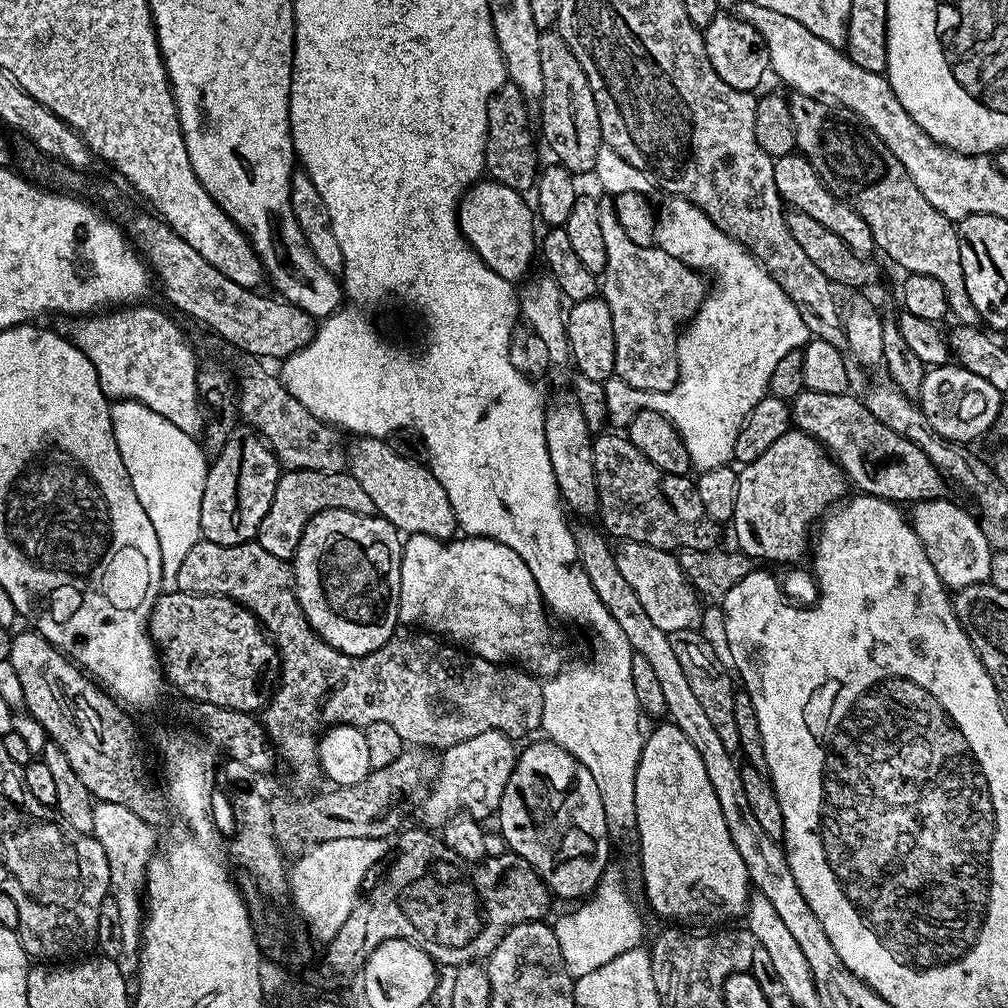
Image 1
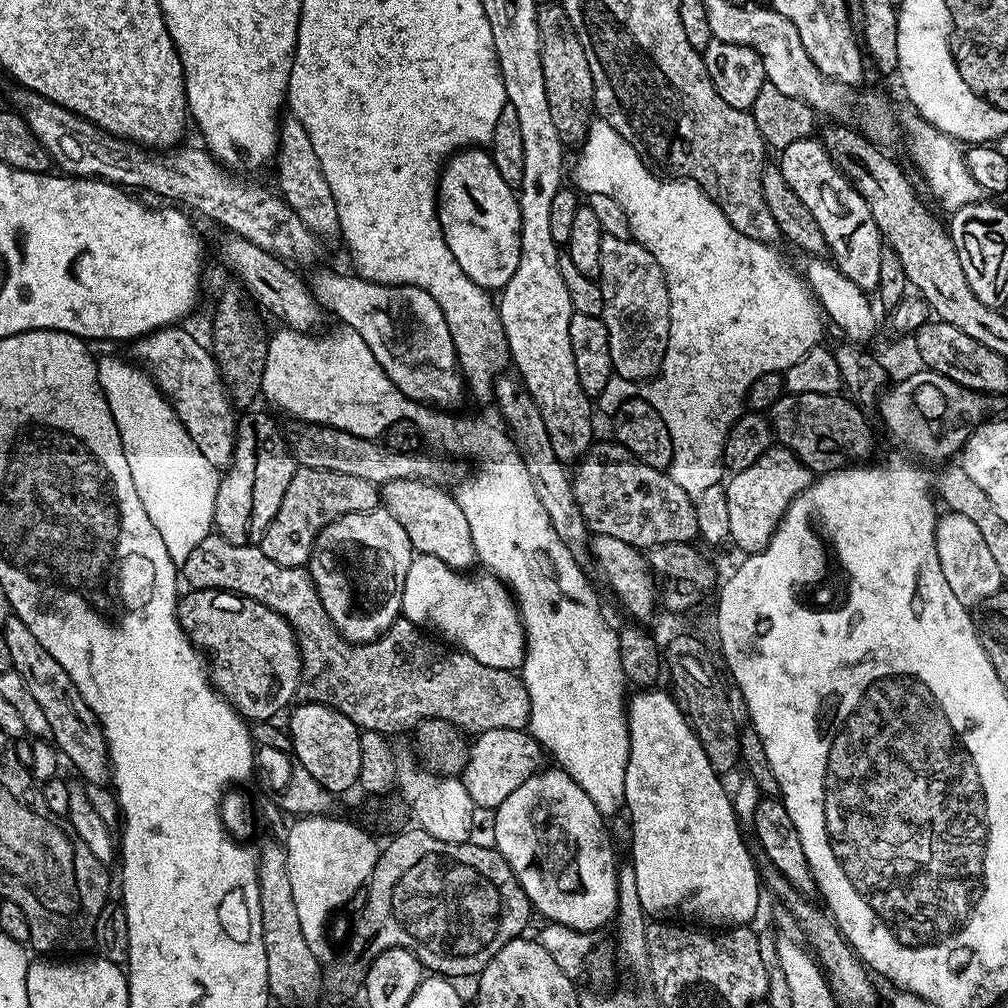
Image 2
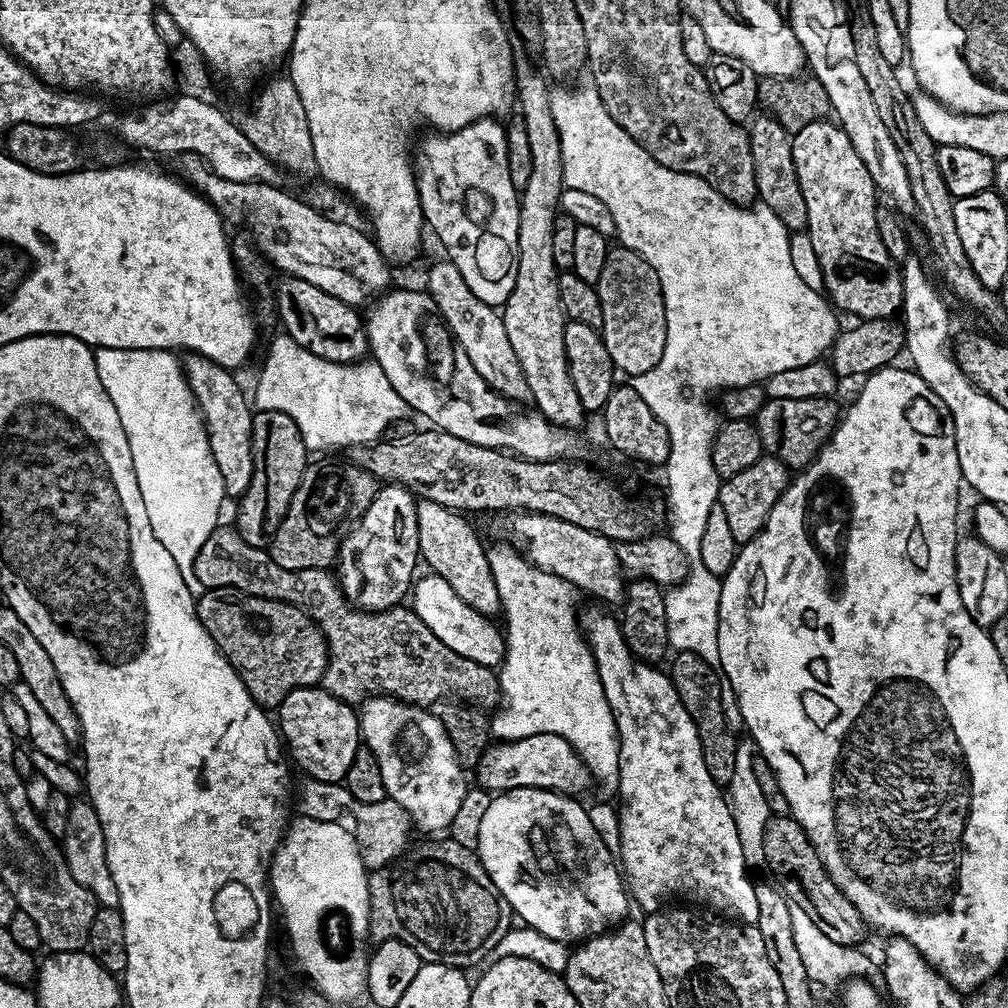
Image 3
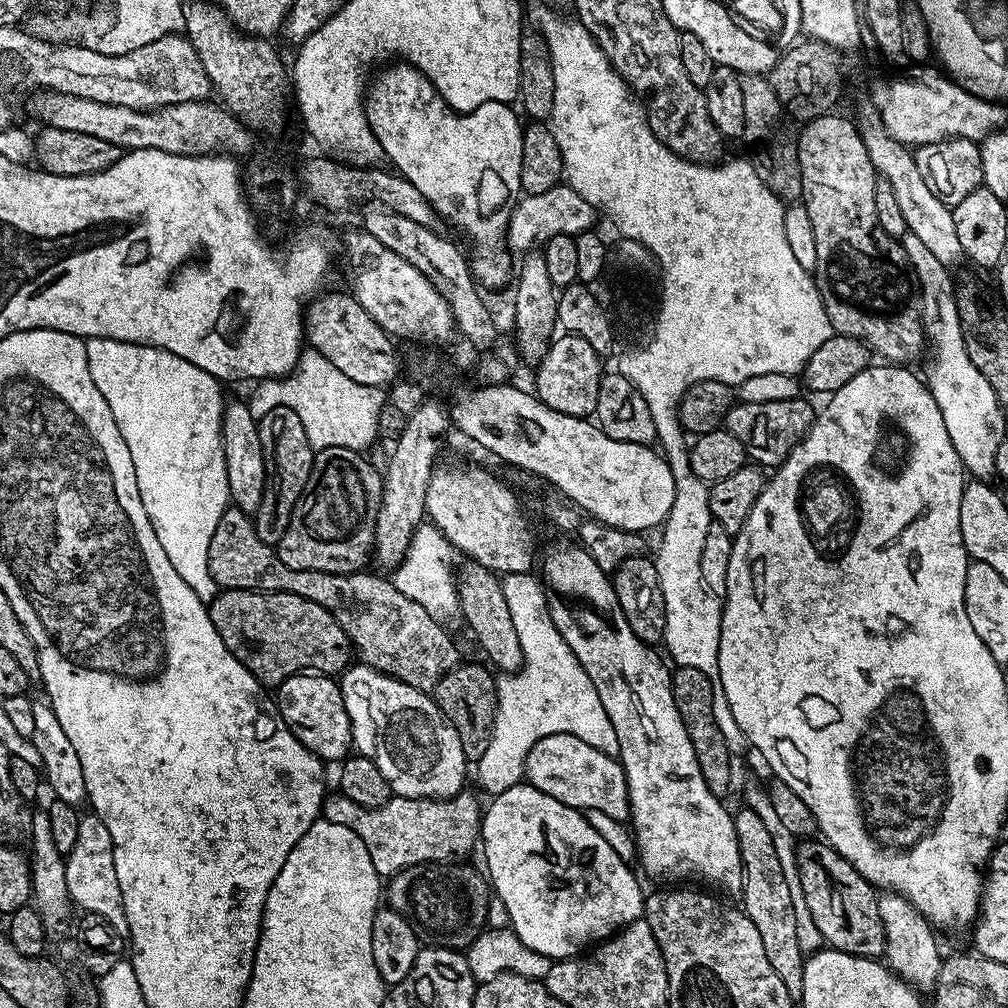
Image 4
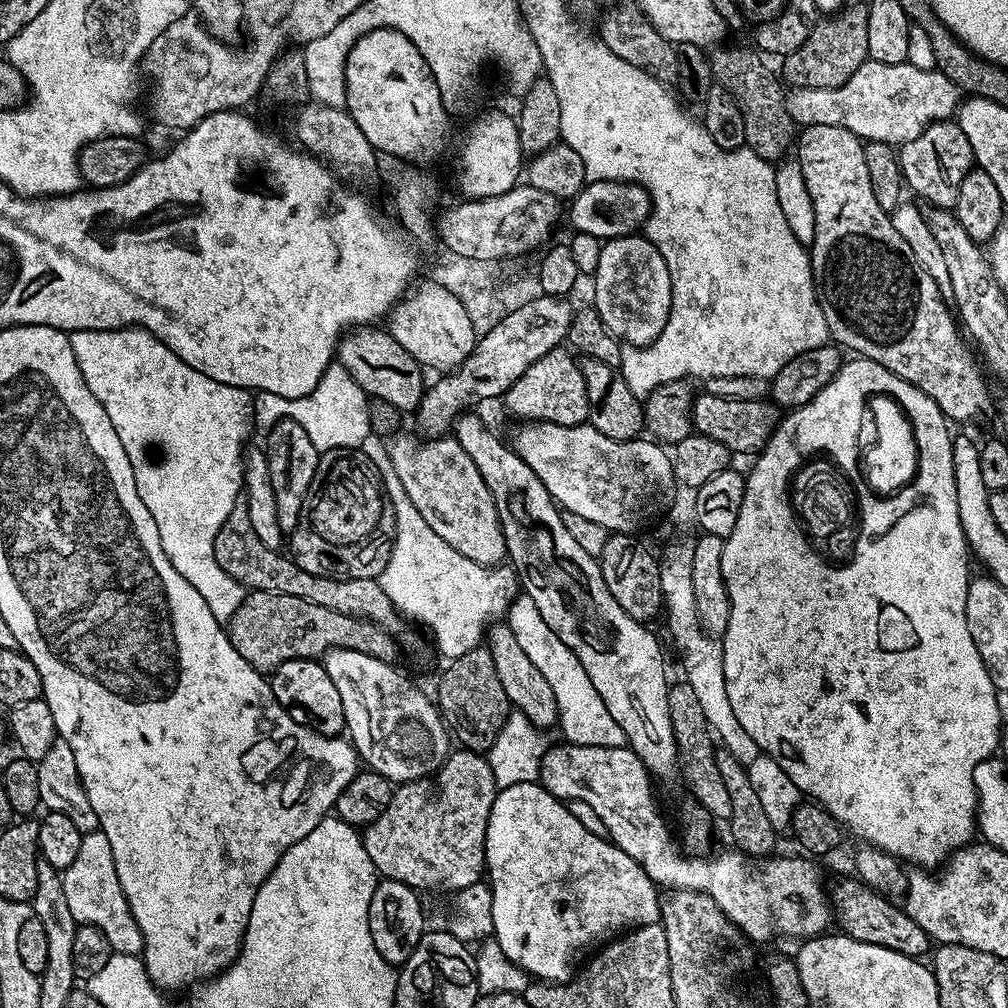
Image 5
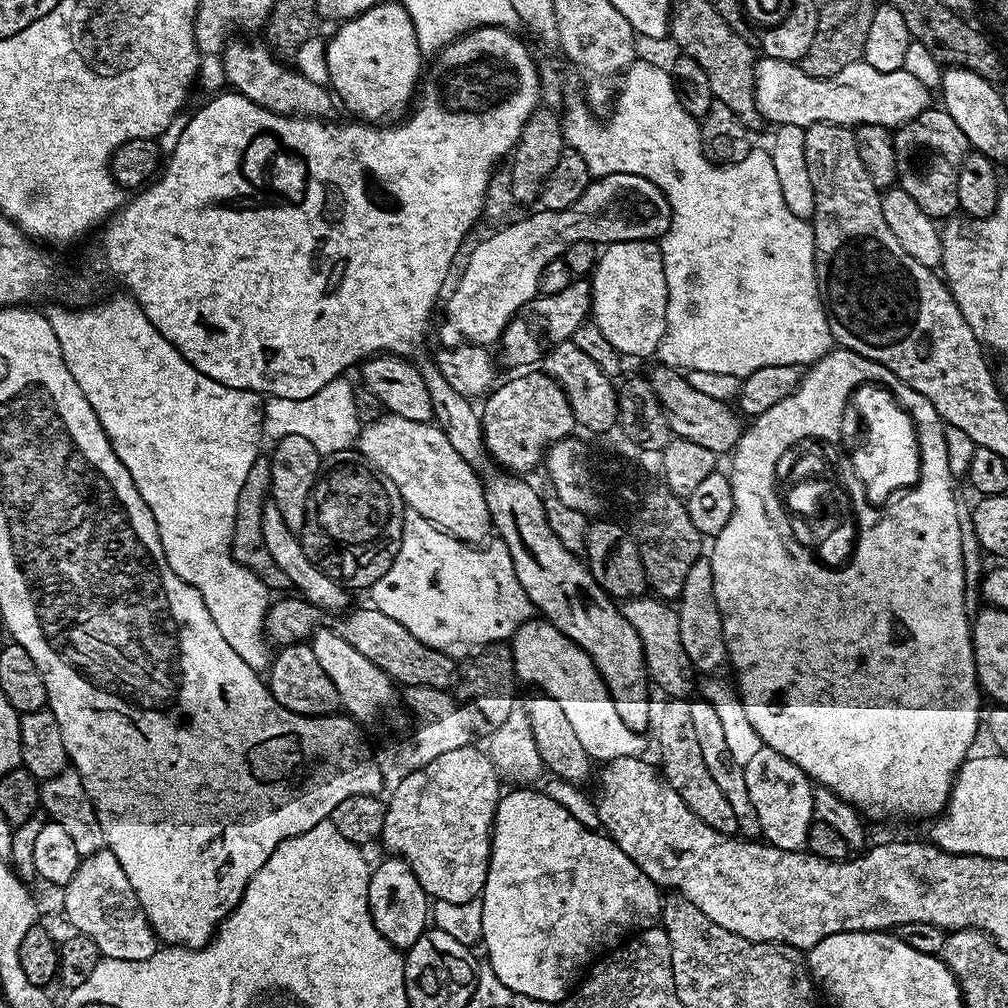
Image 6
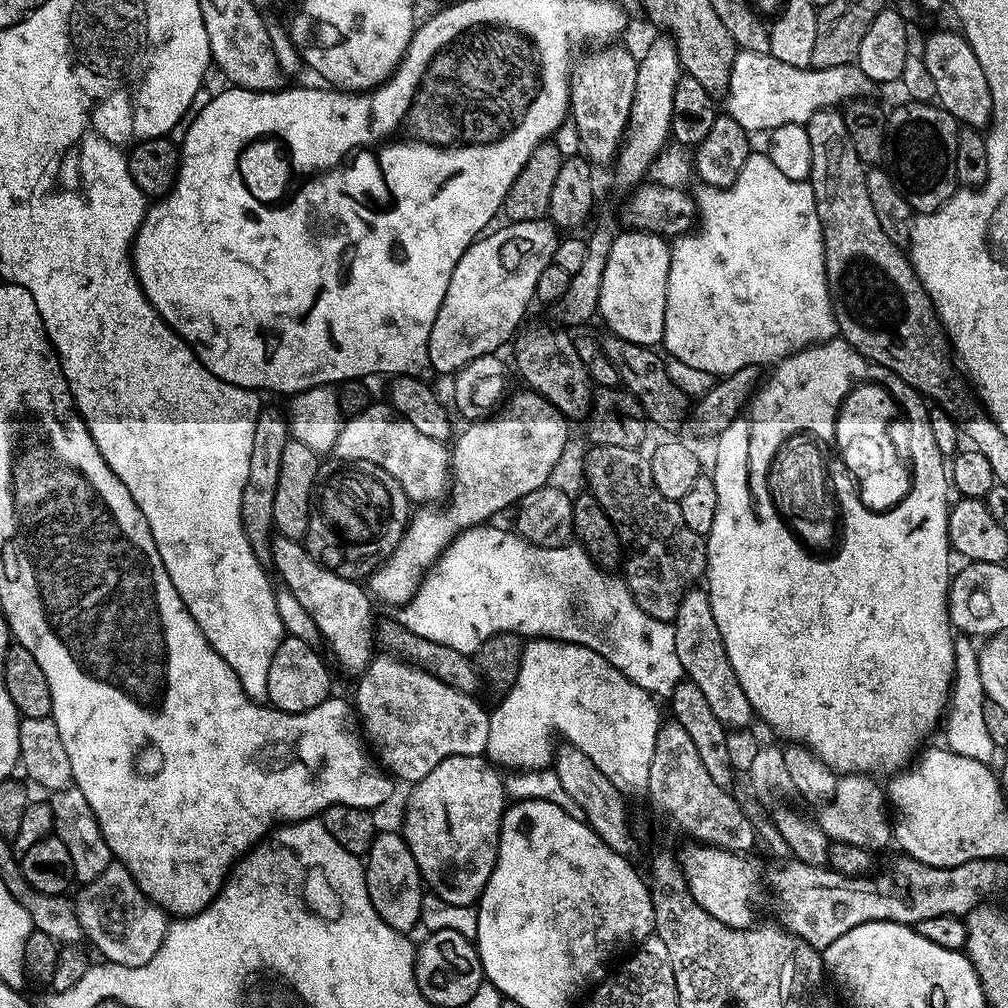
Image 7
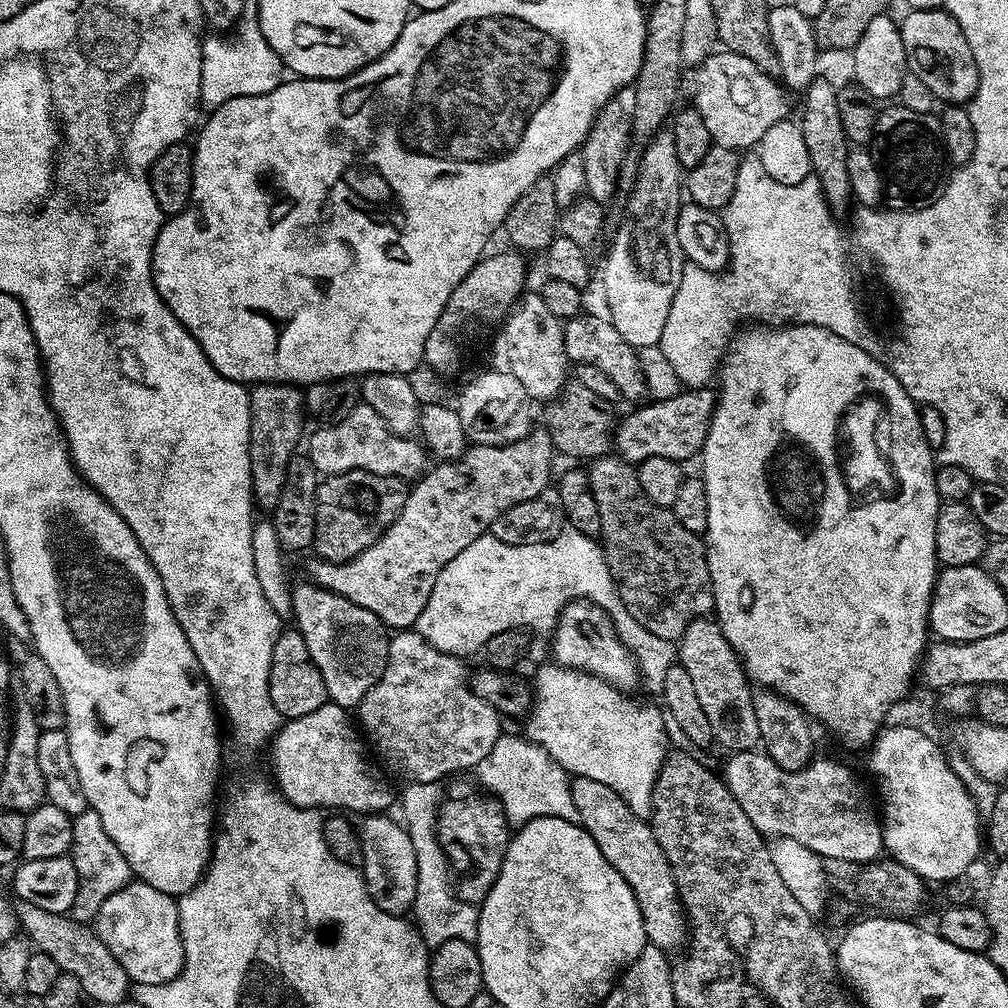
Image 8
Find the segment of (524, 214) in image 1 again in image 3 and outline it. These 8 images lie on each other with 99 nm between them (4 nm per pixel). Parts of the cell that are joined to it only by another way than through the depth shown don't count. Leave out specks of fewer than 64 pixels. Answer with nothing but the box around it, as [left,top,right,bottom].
[414,118,520,309]

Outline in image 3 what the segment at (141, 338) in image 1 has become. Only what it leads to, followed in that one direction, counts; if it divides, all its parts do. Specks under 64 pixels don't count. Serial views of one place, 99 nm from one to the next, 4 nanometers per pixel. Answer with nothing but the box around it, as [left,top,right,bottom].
[182,354,254,498]

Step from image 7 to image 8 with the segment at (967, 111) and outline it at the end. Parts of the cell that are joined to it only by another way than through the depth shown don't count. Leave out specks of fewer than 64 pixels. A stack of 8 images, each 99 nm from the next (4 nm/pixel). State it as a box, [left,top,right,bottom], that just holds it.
[899,8,980,106]

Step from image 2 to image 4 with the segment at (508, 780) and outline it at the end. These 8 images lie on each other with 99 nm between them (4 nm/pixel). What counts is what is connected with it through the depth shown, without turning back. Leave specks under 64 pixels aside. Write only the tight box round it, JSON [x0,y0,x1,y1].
[524,734,629,822]

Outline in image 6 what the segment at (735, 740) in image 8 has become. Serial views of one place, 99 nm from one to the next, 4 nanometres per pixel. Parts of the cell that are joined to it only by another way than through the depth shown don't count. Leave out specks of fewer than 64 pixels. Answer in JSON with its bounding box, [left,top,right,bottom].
[678,559,729,674]

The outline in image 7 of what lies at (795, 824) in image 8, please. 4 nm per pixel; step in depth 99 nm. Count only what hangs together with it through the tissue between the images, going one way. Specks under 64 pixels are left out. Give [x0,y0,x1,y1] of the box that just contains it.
[818,774,893,854]

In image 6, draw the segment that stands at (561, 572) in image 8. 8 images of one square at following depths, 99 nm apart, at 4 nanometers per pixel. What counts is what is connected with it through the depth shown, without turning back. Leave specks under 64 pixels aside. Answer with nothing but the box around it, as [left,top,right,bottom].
[370,510,698,698]

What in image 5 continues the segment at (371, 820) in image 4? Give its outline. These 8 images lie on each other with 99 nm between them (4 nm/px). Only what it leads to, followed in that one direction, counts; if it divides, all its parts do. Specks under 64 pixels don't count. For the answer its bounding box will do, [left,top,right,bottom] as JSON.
[362,749,498,892]

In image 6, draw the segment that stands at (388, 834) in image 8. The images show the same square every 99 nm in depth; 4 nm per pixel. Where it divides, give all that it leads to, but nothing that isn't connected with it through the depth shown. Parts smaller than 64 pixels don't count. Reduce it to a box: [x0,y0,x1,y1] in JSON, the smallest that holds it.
[368,855,430,950]

